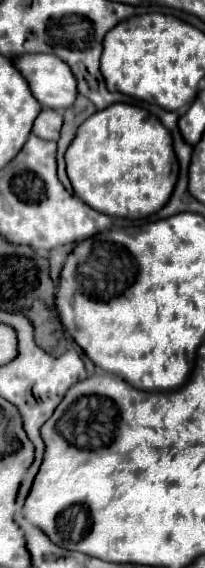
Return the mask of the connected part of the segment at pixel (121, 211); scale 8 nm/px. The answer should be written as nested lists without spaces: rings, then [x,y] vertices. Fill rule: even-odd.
[[[114,103],[102,111],[96,111],[88,123],[78,127],[78,133],[66,151],[66,171],[74,193],[92,209],[110,217],[146,219],[148,215],[158,213],[170,201],[178,181],[178,159],[170,131],[156,115],[136,105]]]

